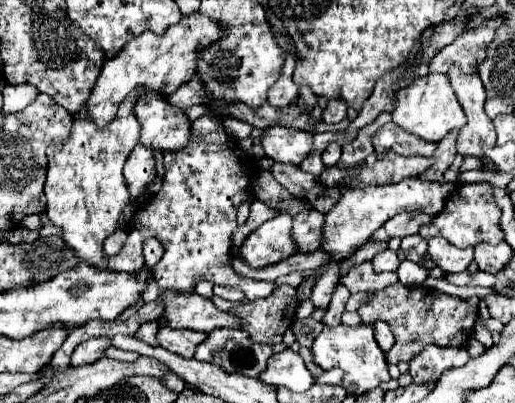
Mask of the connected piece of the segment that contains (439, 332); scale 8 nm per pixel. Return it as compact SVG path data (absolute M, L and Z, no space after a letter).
M400 283L386 287L382 291L370 291L370 297L358 309L358 315L364 323L374 323L380 319L380 321L386 321L390 325L394 339L396 339L396 345L386 353L386 363L390 363L390 365L396 365L400 361L410 361L426 345L438 345L438 347L462 347L462 345L466 345L474 333L474 323L478 317L476 313L478 313L478 307L468 305L467 301L462 298L450 296L424 286L408 287Z

